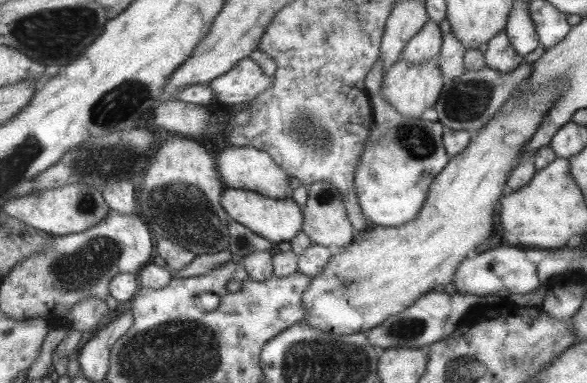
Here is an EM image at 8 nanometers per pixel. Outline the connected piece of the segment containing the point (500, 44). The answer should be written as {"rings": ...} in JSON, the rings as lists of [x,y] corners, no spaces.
{"rings":[[[503,30],[488,42],[488,48],[484,54],[487,67],[508,73],[526,62],[524,56],[513,48],[509,40],[506,31]]]}

